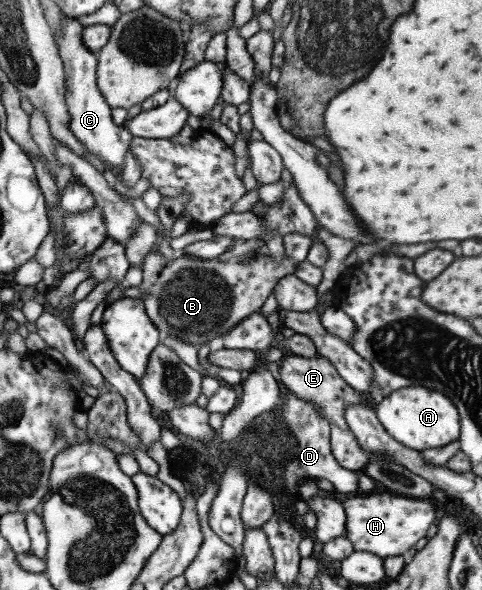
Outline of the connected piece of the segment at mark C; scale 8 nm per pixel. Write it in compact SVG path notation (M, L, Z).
M63 16L65 19L63 20L62 34L52 32L52 35L55 39L58 56L63 64L64 101L68 107L67 127L70 134L81 144L81 147L86 149L90 155L98 157L104 165L123 167L123 157L126 155L132 137L118 123L111 120L111 107L105 102L96 85L96 54L89 53L90 51L84 48L80 42L82 26L78 24L76 17Z

